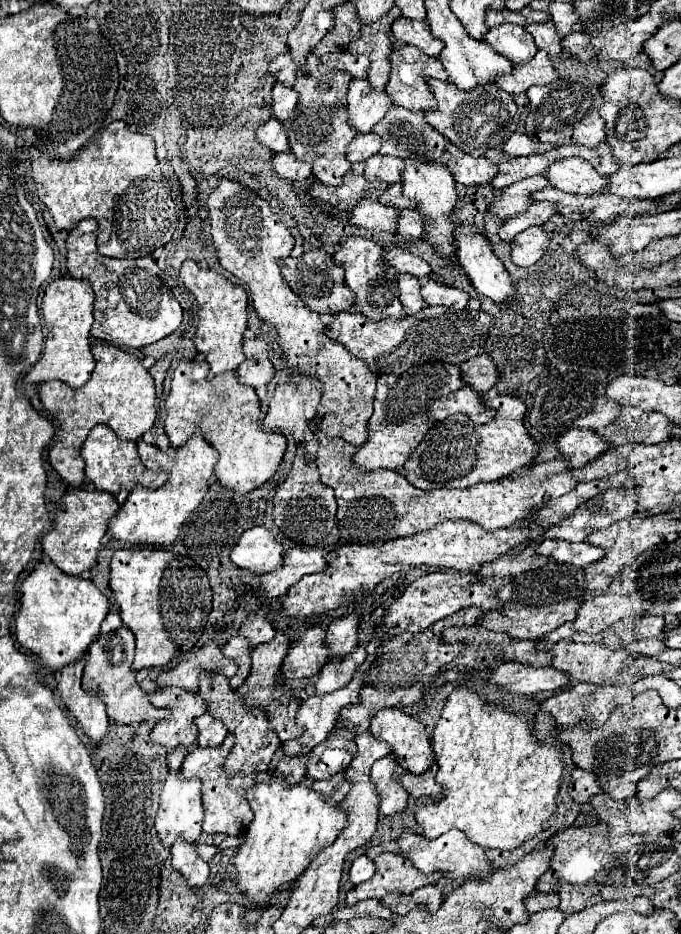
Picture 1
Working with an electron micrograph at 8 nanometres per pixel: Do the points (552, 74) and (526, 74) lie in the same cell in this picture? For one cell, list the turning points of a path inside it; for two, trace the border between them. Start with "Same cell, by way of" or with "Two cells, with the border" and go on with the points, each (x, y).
Same cell, by way of (536, 72)

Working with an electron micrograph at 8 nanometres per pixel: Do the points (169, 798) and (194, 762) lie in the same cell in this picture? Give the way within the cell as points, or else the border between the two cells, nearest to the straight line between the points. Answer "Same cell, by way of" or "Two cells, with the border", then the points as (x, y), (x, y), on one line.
Two cells, with the border (180, 772), (182, 774), (182, 777), (188, 779), (198, 778), (201, 781), (202, 805), (204, 812), (202, 821), (203, 834)

